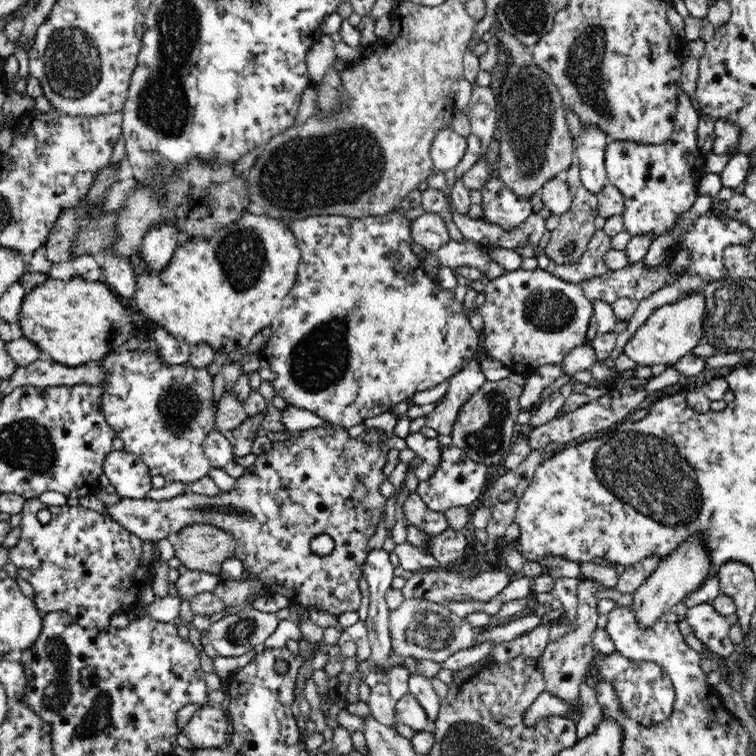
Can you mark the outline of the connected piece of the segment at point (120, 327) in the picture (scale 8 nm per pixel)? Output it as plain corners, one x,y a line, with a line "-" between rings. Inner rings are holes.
80,276
70,282
48,279
24,297
19,318
23,336
34,342
45,357
67,367
99,362
104,354
121,348
132,337
132,320
126,302
112,294
103,279
98,282
89,282

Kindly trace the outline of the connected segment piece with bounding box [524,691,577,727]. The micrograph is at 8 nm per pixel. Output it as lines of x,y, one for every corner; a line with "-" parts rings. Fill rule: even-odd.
543,691
535,698
529,708
525,710
524,720
526,727
536,727
542,718
550,716
560,716
574,722
577,721
572,707
566,701
562,701
556,695
548,694
548,691

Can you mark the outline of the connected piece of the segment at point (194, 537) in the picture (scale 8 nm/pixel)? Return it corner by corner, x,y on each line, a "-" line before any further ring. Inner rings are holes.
210,524
184,526
169,538
175,556
190,570
219,574
222,562
235,555
234,535

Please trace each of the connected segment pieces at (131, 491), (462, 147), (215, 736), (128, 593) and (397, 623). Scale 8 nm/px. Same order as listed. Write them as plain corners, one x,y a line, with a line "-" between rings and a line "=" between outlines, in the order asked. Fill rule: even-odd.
124,449
113,450
106,455
103,473
122,499
144,499
153,487
144,461
=
450,124
439,130
430,147
435,170
445,172
455,168
465,155
466,146
466,137
454,131
=
209,705
194,712
182,733
192,741
193,749
207,750
228,742
230,730
226,711
=
34,497
25,499
23,510
21,512
21,522
19,525
22,528
19,541
15,546
9,548
8,557
10,557
10,562
16,566
18,573
17,576
21,576
24,580
29,581
29,583
32,585
35,596
34,604
42,614
49,612
64,612
74,617
76,624
86,629
106,630
110,626
110,617
113,617
118,613
132,614
136,606
140,604
136,598
138,598
138,594
142,592
142,586
152,582
149,567
146,565
146,562
144,562
144,554
142,553
143,540
138,538
138,536
131,534
128,530
126,530
126,528
123,528
121,524
118,524
116,521
112,520
108,515
100,514
82,505
46,505
46,503
42,503
38,498
-
44,508
47,508
51,512
51,520
47,524
43,524
42,522
38,521
38,518
36,517
36,514
38,514
40,510
44,510
=
408,598
396,610
389,610
392,650
400,657
445,661
454,652
474,645
477,629
452,613
448,607
426,599

